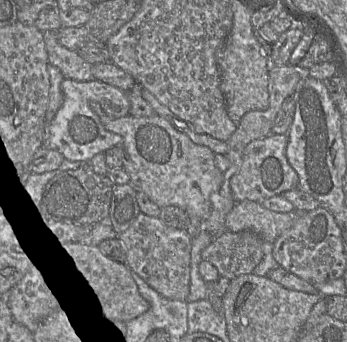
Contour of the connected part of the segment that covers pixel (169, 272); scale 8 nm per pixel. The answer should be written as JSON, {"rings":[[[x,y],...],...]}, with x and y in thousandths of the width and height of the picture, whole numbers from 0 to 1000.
{"rings":[[[401,623],[366,673],[337,690],[363,740],[360,772],[461,865],[536,880],[545,860],[550,693],[536,673],[478,661],[455,635]]]}

